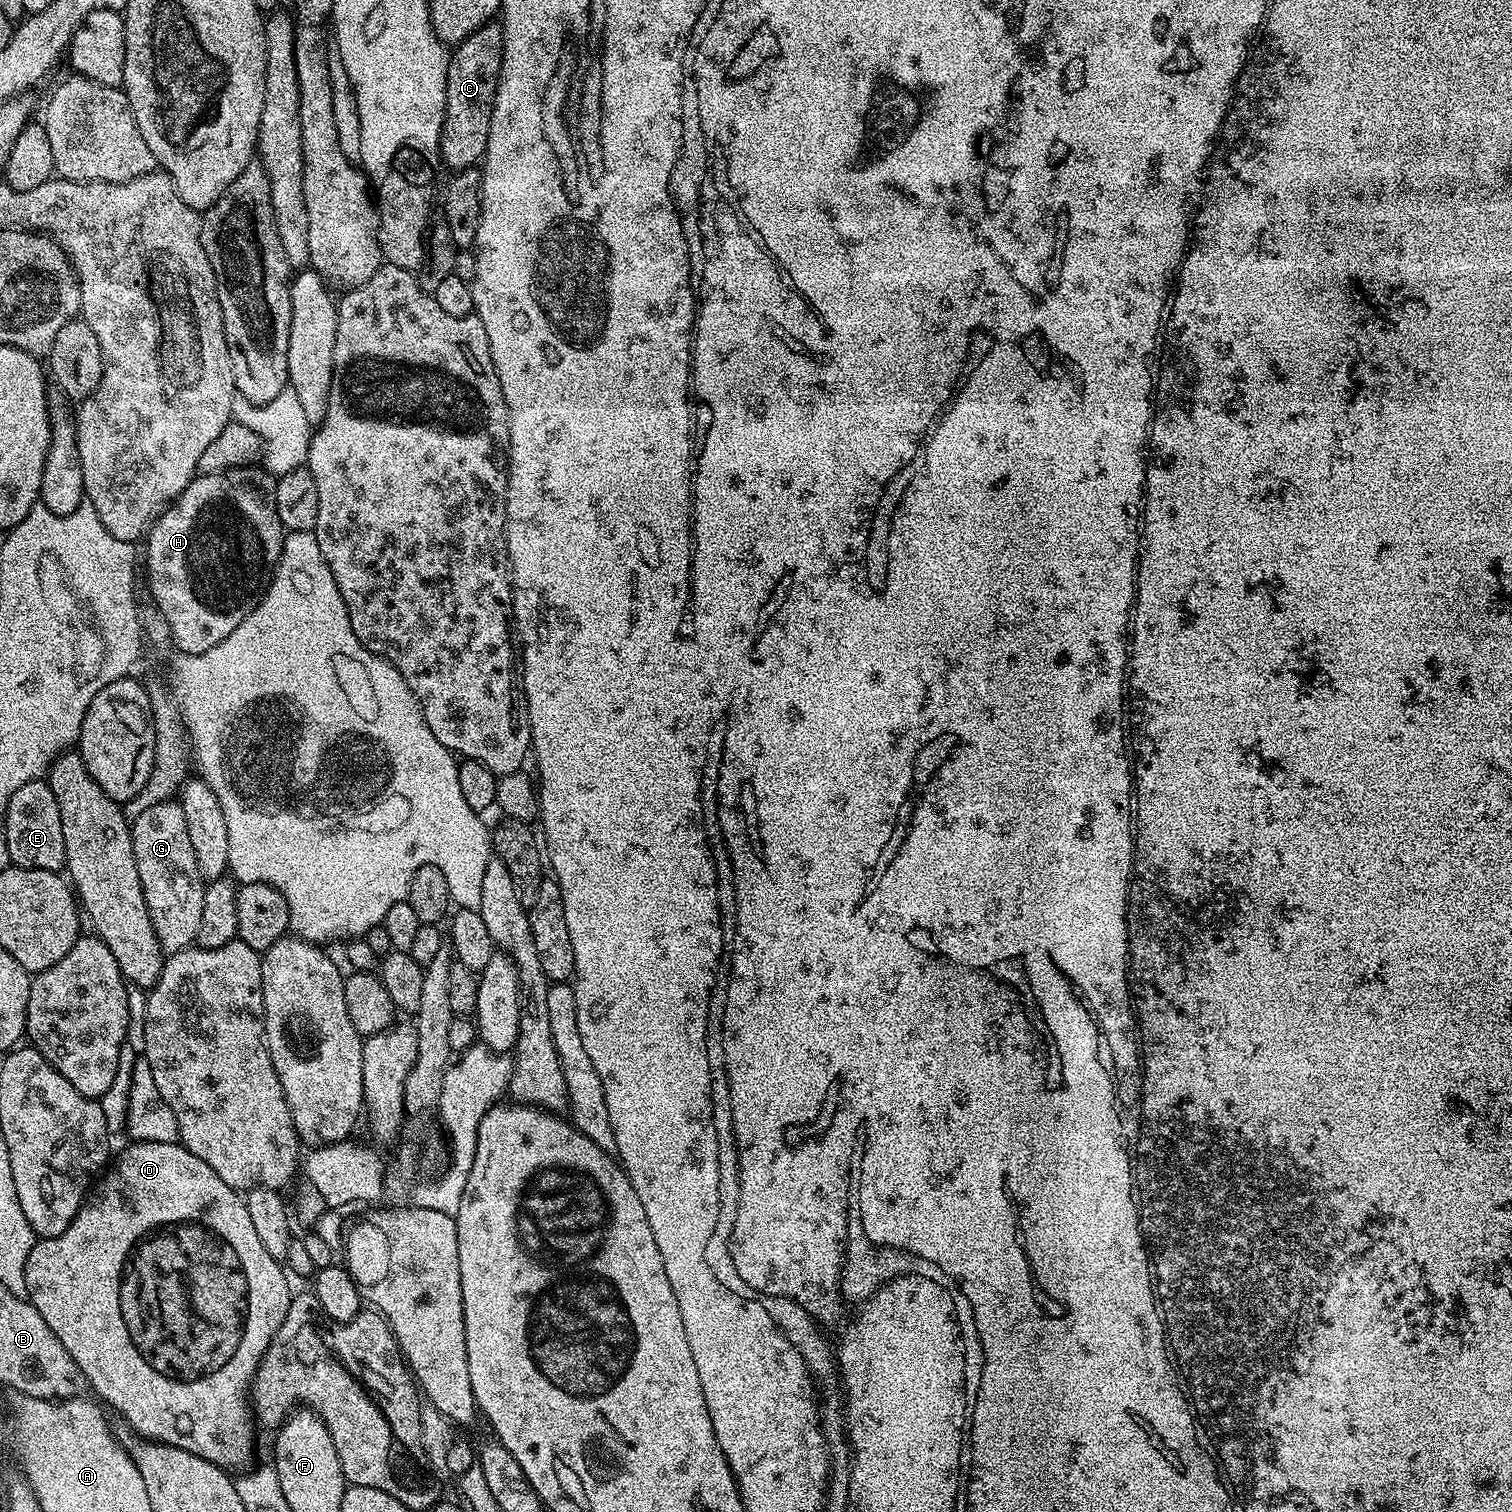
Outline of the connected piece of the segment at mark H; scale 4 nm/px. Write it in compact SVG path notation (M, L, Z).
M260 466L251 468L231 468L218 474L195 475L192 481L182 490L182 494L176 497L163 512L156 518L156 523L152 525L147 533L148 540L148 586L152 594L154 606L168 623L168 634L171 643L177 644L179 650L185 656L202 654L210 650L210 646L218 646L222 638L228 637L230 633L260 604L260 599L264 597L264 592L268 589L268 583L272 581L272 573L275 572L277 564L280 563L280 551L284 549L285 528L280 524L278 510L276 509L276 482L277 477L273 473Z

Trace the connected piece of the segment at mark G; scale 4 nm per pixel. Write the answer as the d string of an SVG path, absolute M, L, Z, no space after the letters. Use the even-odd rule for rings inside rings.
M175 799L158 802L135 816L130 827L134 862L138 862L138 878L142 882L142 894L158 934L158 942L168 954L193 947L198 926L202 922L206 881L200 877L182 806Z

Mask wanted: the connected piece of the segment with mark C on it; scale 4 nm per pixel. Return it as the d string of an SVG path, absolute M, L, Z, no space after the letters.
M489 22L484 24L470 38L461 44L455 45L448 62L446 74L446 110L444 111L444 125L440 140L439 159L444 159L444 164L451 170L471 168L479 165L484 158L484 151L488 145L490 134L490 118L492 117L492 103L496 97L496 87L500 81L502 70L502 50L504 49L504 30L499 23Z

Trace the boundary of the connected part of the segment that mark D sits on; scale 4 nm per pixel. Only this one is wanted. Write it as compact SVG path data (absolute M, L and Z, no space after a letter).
M132 1142L129 1145L116 1168L109 1167L99 1177L67 1230L57 1236L37 1239L33 1244L30 1258L26 1258L27 1300L35 1306L38 1314L42 1314L42 1318L46 1318L46 1326L58 1334L58 1342L66 1346L70 1358L74 1358L78 1370L82 1370L88 1379L89 1389L93 1393L96 1391L137 1436L190 1450L190 1454L198 1454L198 1458L206 1458L206 1462L225 1470L247 1469L253 1463L257 1432L250 1411L250 1389L260 1359L266 1354L278 1326L282 1326L282 1318L286 1318L290 1299L289 1277L281 1261L274 1259L258 1242L254 1222L250 1222L250 1214L246 1214L241 1193L226 1186L226 1182L222 1182L222 1178L218 1178L202 1158L194 1158L194 1154L179 1142Z

